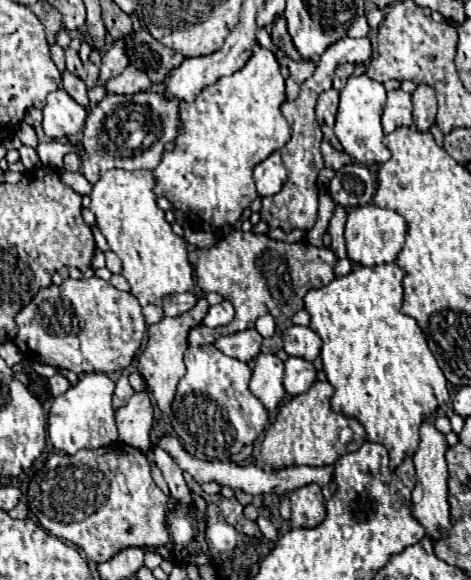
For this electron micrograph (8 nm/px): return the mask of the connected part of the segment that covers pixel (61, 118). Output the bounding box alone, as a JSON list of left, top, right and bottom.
[43,88,87,138]

